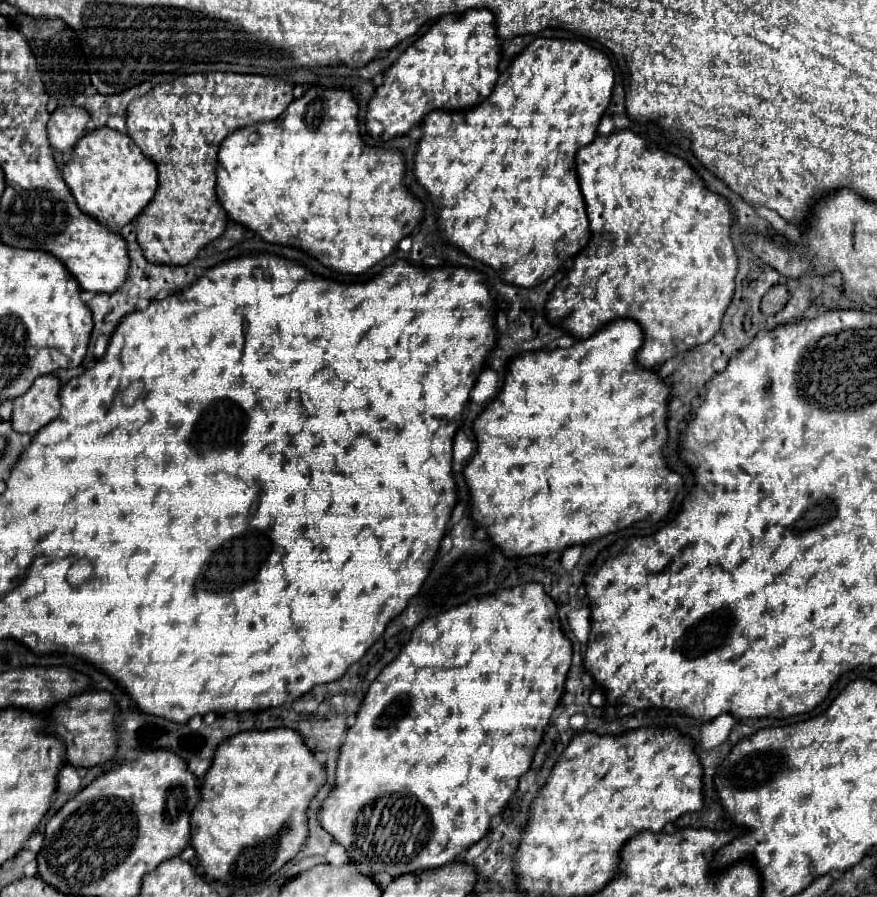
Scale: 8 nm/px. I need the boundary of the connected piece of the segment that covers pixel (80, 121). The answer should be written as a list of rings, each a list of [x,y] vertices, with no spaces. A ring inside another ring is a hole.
[[[60,107],[52,113],[48,121],[48,137],[52,147],[66,151],[76,145],[76,141],[84,135],[86,123],[90,121],[90,113],[84,107]]]

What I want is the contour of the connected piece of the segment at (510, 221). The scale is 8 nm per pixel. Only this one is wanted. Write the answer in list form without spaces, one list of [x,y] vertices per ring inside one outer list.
[[[538,37],[498,77],[494,91],[480,105],[468,107],[468,109],[436,109],[436,111],[428,113],[422,121],[424,135],[418,143],[418,153],[414,159],[414,173],[416,173],[418,181],[428,189],[428,193],[434,201],[434,209],[436,209],[436,217],[438,217],[442,235],[446,239],[450,239],[454,245],[458,245],[460,249],[464,249],[470,257],[494,267],[506,283],[514,283],[520,287],[536,287],[538,283],[550,279],[568,257],[574,257],[578,251],[582,251],[582,247],[586,247],[586,243],[590,241],[590,235],[592,235],[590,223],[586,217],[584,197],[582,197],[582,191],[578,185],[576,153],[596,137],[600,119],[604,117],[604,113],[610,105],[612,89],[614,89],[614,69],[610,65],[610,59],[606,53],[590,47],[584,41],[576,41],[576,39]]]

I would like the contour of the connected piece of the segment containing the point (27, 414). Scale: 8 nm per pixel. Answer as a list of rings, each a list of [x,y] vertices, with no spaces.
[[[40,375],[26,395],[14,399],[14,431],[34,435],[56,419],[60,411],[60,387],[62,383],[56,375]]]

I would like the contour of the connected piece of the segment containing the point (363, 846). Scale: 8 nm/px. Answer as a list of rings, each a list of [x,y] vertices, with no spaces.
[[[526,583],[520,587],[492,593],[488,597],[470,599],[468,603],[462,603],[458,607],[452,607],[436,617],[418,623],[416,629],[412,631],[410,641],[400,651],[400,655],[390,665],[386,665],[382,673],[376,677],[376,681],[370,685],[362,701],[362,709],[356,715],[356,723],[346,733],[338,757],[336,785],[330,797],[322,803],[322,811],[320,811],[322,827],[328,833],[332,833],[340,845],[344,845],[350,851],[354,863],[366,869],[370,865],[372,875],[390,873],[392,877],[398,877],[404,873],[434,869],[452,863],[462,851],[466,851],[470,845],[474,845],[488,833],[492,817],[502,813],[502,809],[518,789],[520,777],[526,771],[530,771],[544,729],[550,723],[556,705],[564,695],[564,683],[570,671],[570,659],[572,659],[572,645],[562,631],[558,619],[558,605],[544,591],[542,583]]]

